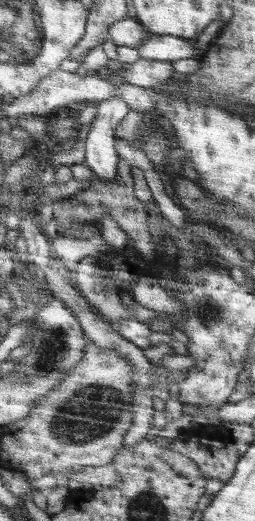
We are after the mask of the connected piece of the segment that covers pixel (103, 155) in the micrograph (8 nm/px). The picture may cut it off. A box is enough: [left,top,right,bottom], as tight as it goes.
[83,95,131,180]

